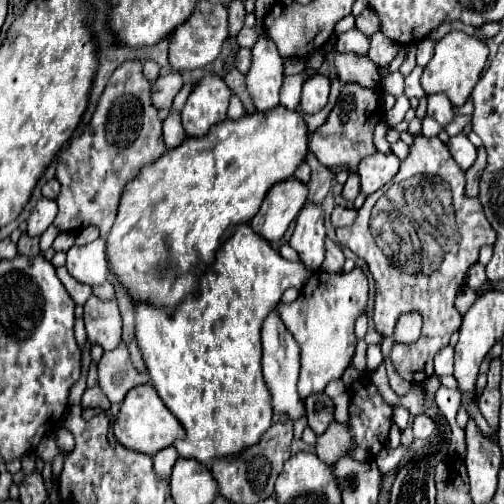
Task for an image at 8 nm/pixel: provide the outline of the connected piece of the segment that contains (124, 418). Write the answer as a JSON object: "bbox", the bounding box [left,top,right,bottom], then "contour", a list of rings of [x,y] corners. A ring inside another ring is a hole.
{"bbox":[113,384,185,454],"contour":[[[141,384],[137,388],[133,388],[125,400],[121,402],[121,410],[119,416],[113,424],[113,432],[115,438],[129,450],[141,452],[141,454],[157,454],[159,450],[171,446],[175,440],[183,438],[185,430],[181,426],[181,422],[171,414],[171,410],[163,404],[163,400],[159,398],[157,390],[153,388],[153,384]]]}

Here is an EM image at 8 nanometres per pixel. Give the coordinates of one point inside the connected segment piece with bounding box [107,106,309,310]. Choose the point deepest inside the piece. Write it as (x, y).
(172, 218)

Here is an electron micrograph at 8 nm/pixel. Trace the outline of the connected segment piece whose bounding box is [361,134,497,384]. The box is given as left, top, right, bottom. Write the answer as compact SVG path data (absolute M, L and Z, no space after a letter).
M415 134L409 156L401 162L401 170L395 176L391 188L377 200L371 212L369 230L373 234L375 244L381 250L381 256L361 256L369 272L375 278L375 310L373 322L381 336L393 336L395 320L403 312L417 310L423 316L423 332L421 338L413 344L395 342L391 348L391 360L399 376L411 384L421 384L433 376L433 356L449 344L453 332L461 326L461 314L455 308L455 298L459 290L467 284L469 268L479 260L479 250L483 246L495 244L495 230L487 222L485 210L479 198L471 198L465 194L465 170L461 170L449 148L437 138L427 138L425 134Z

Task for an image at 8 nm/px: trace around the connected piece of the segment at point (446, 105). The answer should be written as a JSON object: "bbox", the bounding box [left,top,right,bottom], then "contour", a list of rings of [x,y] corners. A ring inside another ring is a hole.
{"bbox":[427,94,455,126],"contour":[[[433,94],[427,98],[427,116],[437,120],[441,126],[447,126],[455,118],[455,108],[445,94]]]}

